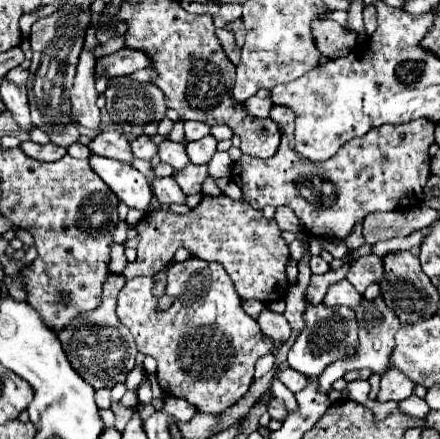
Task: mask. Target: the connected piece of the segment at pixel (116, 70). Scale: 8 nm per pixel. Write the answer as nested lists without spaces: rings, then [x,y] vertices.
[[[121,48],[121,50],[97,60],[95,78],[101,78],[101,76],[107,76],[107,78],[125,76],[125,74],[131,74],[135,70],[147,68],[149,64],[151,64],[151,60],[143,52],[131,50],[131,48]]]

